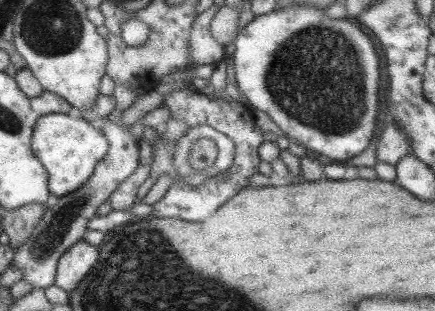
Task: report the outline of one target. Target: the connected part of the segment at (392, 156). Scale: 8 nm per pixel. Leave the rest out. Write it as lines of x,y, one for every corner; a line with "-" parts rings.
397,122
387,123
387,127
383,127
381,137
377,137
375,145
376,161
383,161
389,165
395,165
399,159
410,153
409,138
397,126

